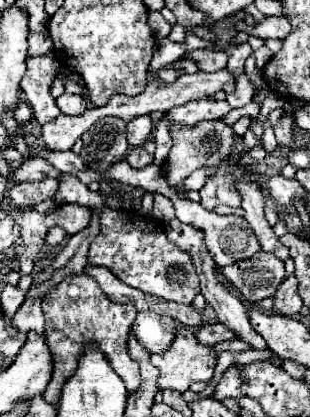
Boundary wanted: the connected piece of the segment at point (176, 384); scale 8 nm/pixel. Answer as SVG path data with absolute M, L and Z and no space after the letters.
M181 327L181 329L177 329L177 335L175 335L171 347L165 353L151 355L151 363L155 367L159 367L159 377L157 377L159 389L173 389L173 391L183 393L189 389L191 381L205 381L205 379L213 377L217 355L213 353L213 347L197 343L193 329Z

